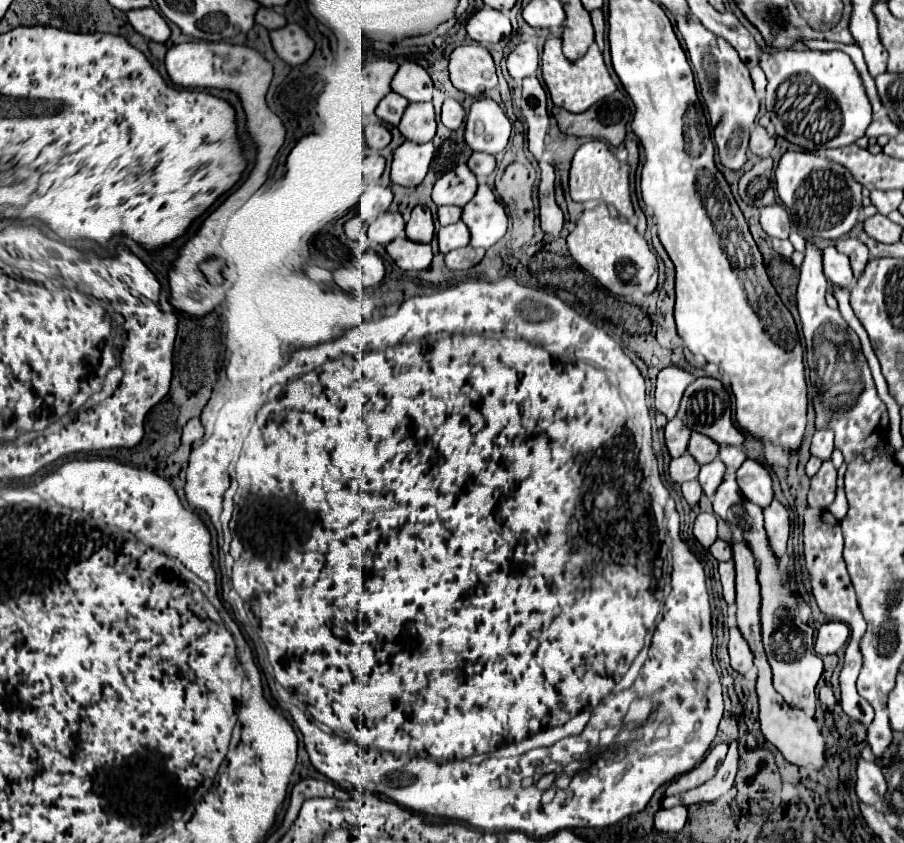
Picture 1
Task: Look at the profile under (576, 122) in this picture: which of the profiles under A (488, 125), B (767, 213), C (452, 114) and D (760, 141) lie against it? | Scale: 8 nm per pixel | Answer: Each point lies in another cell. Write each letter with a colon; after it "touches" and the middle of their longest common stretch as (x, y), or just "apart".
A: apart
B: apart
C: apart
D: apart

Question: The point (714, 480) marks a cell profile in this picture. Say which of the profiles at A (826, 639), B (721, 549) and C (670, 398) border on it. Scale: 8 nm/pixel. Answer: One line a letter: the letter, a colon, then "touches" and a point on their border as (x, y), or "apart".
A: apart
B: apart
C: apart

